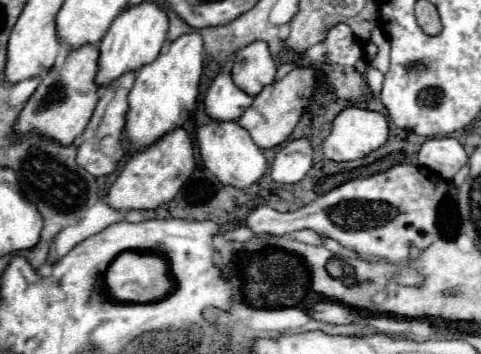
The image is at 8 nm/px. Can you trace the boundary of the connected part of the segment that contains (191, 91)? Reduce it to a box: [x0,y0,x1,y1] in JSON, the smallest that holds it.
[125,32,203,148]

